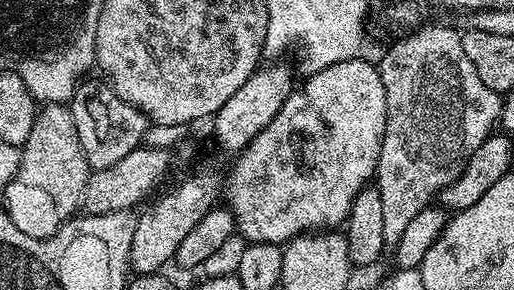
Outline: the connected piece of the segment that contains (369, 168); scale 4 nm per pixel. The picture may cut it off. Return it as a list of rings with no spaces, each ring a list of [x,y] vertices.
[[[357,58],[355,60],[344,60],[343,63],[331,64],[328,65],[327,68],[324,68],[323,71],[310,74],[305,79],[305,81],[306,82],[302,85],[302,87],[300,84],[300,86],[298,86],[293,91],[292,95],[288,97],[286,103],[283,103],[283,107],[280,108],[279,113],[275,115],[275,118],[272,119],[271,123],[269,123],[267,127],[263,127],[263,131],[259,131],[259,135],[255,135],[255,139],[249,142],[249,146],[246,147],[244,153],[240,154],[240,156],[238,156],[236,160],[234,160],[237,162],[234,163],[233,170],[231,170],[229,173],[229,181],[227,177],[227,184],[224,186],[223,189],[223,197],[224,200],[226,199],[229,200],[226,201],[227,208],[229,208],[229,210],[233,213],[233,224],[235,226],[236,232],[240,234],[240,236],[244,237],[246,242],[252,243],[254,241],[258,241],[259,243],[273,243],[283,245],[286,244],[288,241],[294,239],[294,237],[303,235],[307,232],[323,231],[326,229],[338,228],[341,224],[344,224],[345,221],[348,220],[350,209],[354,203],[355,195],[357,195],[361,189],[366,188],[370,184],[370,181],[374,178],[374,175],[376,174],[379,155],[381,154],[382,151],[382,139],[386,131],[387,115],[387,95],[383,88],[383,81],[381,77],[380,68],[374,62],[365,61],[361,58]]]

